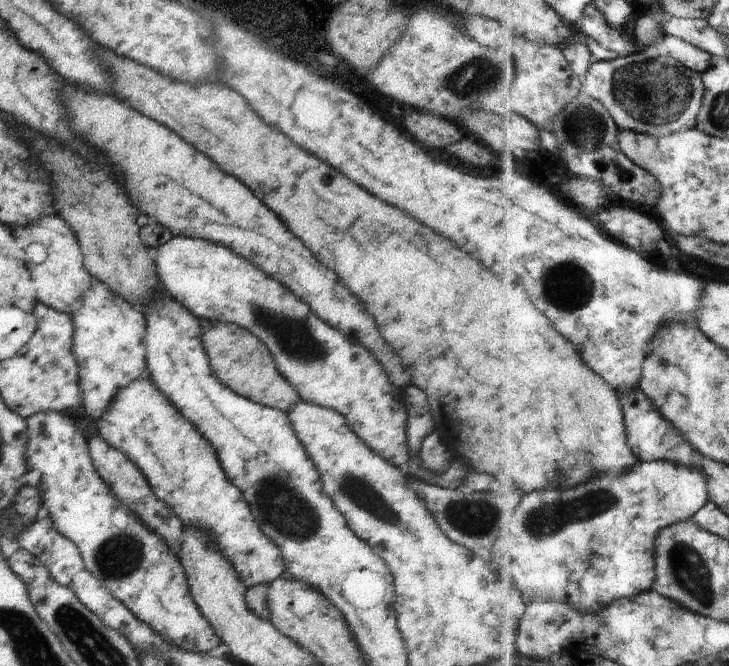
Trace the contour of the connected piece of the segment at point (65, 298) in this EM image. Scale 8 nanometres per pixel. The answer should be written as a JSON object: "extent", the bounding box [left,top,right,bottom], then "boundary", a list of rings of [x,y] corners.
{"extent":[16,214,94,315],"boundary":[[[54,214],[34,220],[16,230],[18,230],[18,248],[22,248],[22,252],[26,252],[26,248],[32,244],[40,244],[46,254],[46,258],[40,264],[34,264],[30,262],[30,258],[26,258],[28,276],[32,276],[32,292],[36,292],[36,300],[44,302],[46,306],[50,304],[50,308],[67,315],[72,314],[77,307],[76,302],[79,303],[79,298],[83,297],[91,287],[94,279],[85,267],[83,252],[74,231],[60,216],[54,216]]]}

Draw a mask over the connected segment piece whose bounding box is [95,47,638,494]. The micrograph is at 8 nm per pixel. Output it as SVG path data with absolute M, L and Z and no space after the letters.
M96 47L95 54L111 73L109 88L116 98L137 110L140 114L155 120L158 124L163 124L208 158L211 158L225 173L231 174L240 182L243 182L262 201L262 204L265 204L274 214L277 214L278 218L306 243L316 260L319 260L326 268L337 274L339 281L363 304L365 311L373 316L381 335L397 352L409 373L412 372L412 376L410 376L411 384L418 386L420 390L424 390L428 396L432 396L434 400L438 400L442 404L442 412L452 422L452 430L456 432L456 438L460 440L460 452L464 454L464 458L468 460L468 464L476 472L489 474L499 483L515 481L515 484L518 484L527 494L548 491L550 488L567 489L569 486L576 488L576 485L584 484L584 482L588 484L588 480L592 480L592 478L600 478L600 476L610 474L616 476L620 474L621 476L624 471L631 470L635 466L638 457L628 442L627 420L618 394L610 388L611 384L603 376L596 374L590 368L575 344L569 341L567 337L562 336L556 330L556 326L552 328L550 317L538 308L534 308L535 302L532 302L532 300L528 302L528 292L526 292L525 286L520 286L518 282L514 282L514 288L512 288L512 282L506 282L506 288L500 288L500 278L496 278L480 262L470 258L454 242L450 242L444 236L432 232L430 228L418 224L416 220L412 220L408 214L400 212L398 208L394 208L394 206L382 202L380 198L368 194L360 185L352 182L344 174L340 174L338 169L296 146L285 134L280 134L271 126L268 126L253 111L253 108L250 108L250 104L244 100L239 92L213 80L200 81L199 83L174 80L169 76L161 75L160 72L156 72L152 68L134 62L134 60L117 55L106 47Z

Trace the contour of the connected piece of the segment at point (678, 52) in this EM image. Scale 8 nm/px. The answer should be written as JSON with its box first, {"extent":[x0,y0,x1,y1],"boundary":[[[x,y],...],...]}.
{"extent":[662,36,713,73],"boundary":[[[666,36],[662,44],[666,44],[668,52],[676,60],[679,60],[682,64],[686,64],[692,70],[705,73],[711,67],[713,54],[707,50],[698,48],[698,46],[687,40],[674,36]]]}

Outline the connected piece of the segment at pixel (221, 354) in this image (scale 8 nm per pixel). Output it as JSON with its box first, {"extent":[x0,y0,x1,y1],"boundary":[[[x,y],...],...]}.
{"extent":[198,320,302,412],"boundary":[[[198,320],[201,328],[200,340],[210,368],[214,376],[231,388],[232,392],[284,412],[302,401],[296,389],[278,372],[268,347],[248,329],[232,323]]]}

